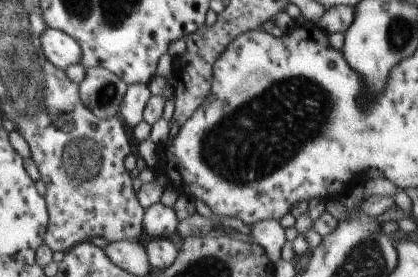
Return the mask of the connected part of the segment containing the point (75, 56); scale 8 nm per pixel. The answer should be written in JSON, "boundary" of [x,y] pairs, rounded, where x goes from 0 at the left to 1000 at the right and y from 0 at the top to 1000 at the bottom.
{"boundary":[[[108,97],[96,119],[96,173],[110,217],[151,253],[189,231],[194,177],[187,155],[156,116]]]}

